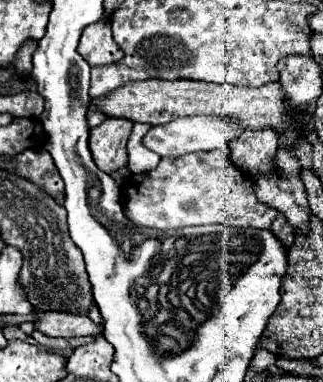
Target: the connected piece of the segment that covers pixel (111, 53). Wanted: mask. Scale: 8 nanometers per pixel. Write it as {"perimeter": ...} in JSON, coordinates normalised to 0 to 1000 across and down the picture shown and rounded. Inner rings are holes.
{"perimeter":[[[334,50],[285,60],[254,81],[254,97],[248,97],[241,115],[241,139],[279,170],[334,170],[334,165],[359,165],[378,149],[372,123],[347,102]]]}

